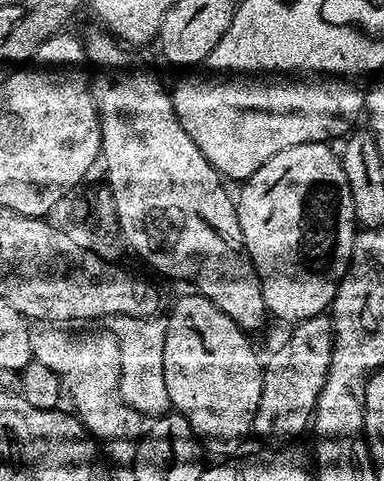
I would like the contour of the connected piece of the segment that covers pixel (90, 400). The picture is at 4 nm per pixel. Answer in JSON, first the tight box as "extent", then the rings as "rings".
{"extent":[31,326,145,461],"rings":[[[39,326],[32,329],[31,346],[34,361],[45,364],[53,372],[61,376],[62,389],[66,397],[71,398],[77,412],[78,421],[82,422],[90,435],[98,441],[107,440],[113,443],[116,456],[128,461],[135,445],[145,431],[145,418],[142,414],[129,407],[120,396],[120,356],[118,342],[108,332],[95,334],[75,334],[61,326]]]}

